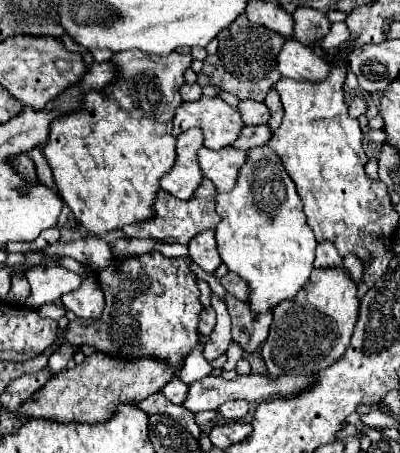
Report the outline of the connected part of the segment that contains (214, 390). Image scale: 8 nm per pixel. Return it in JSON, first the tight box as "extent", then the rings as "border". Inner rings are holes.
{"extent":[183,374,313,413],"border":[[[255,374],[239,375],[233,381],[225,381],[221,377],[207,375],[205,379],[189,385],[187,401],[183,401],[183,407],[189,409],[191,413],[201,413],[201,411],[217,411],[219,405],[223,405],[225,401],[246,400],[251,403],[261,403],[261,401],[271,399],[271,397],[293,397],[299,391],[307,389],[307,385],[311,385],[311,381],[313,381],[311,377],[287,377],[287,375],[283,375],[277,379],[269,379],[269,377]]]}

